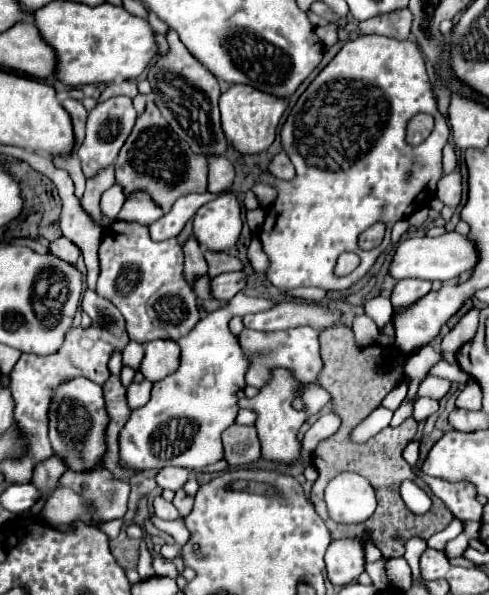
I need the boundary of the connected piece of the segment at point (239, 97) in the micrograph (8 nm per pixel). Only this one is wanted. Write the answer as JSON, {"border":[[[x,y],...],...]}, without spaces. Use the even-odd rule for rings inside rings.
{"border":[[[233,85],[219,97],[221,127],[231,147],[241,155],[255,155],[265,151],[277,135],[277,125],[287,107],[287,99],[277,99],[273,95],[261,93],[249,85]]]}

